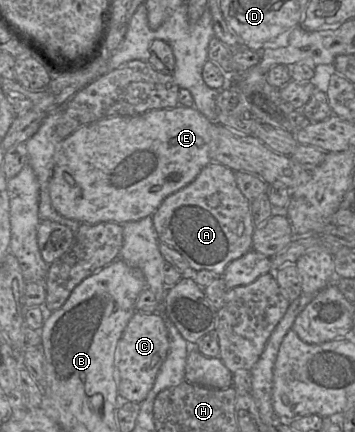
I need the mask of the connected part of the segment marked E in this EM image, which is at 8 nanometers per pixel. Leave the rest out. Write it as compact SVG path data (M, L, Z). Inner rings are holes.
M177 105L173 108L154 109L135 116L112 116L84 125L76 129L67 138L60 141L55 153L55 166L49 185L49 194L53 208L62 216L80 223L97 224L100 222L116 222L124 224L152 216L163 200L169 195L191 183L200 171L211 162L212 126L215 123L206 118L194 106ZM68 173L74 179L74 184L68 183L64 177Z

